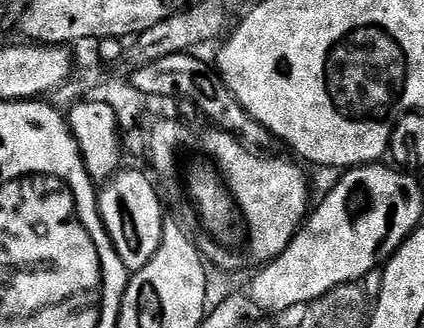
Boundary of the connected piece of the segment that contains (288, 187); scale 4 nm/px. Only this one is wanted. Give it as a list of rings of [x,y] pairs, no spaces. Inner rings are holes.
[[[208,126],[199,135],[199,145],[202,151],[215,158],[216,164],[223,166],[224,180],[234,198],[236,206],[242,211],[244,224],[248,227],[247,252],[249,251],[249,261],[255,265],[254,268],[260,269],[273,259],[281,256],[288,249],[289,243],[299,232],[311,209],[309,203],[309,187],[307,177],[302,169],[285,160],[277,157],[265,157],[266,154],[251,149],[239,138],[233,136],[231,132],[220,130],[218,126]]]

